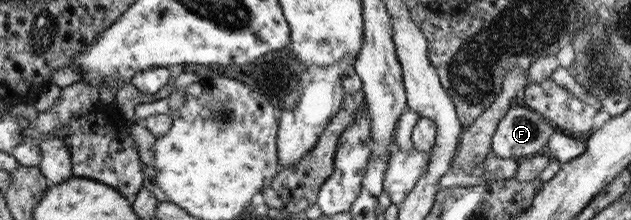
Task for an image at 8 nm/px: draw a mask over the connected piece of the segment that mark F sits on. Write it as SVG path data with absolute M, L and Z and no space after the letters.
M512 105L492 133L490 151L503 159L538 155L544 152L546 141L555 131L547 123L535 111Z

